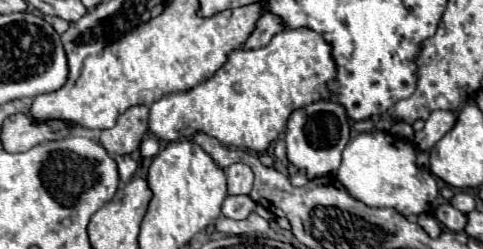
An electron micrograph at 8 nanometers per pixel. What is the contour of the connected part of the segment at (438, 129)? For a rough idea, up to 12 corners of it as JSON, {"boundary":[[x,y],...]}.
{"boundary":[[435,110],[421,132],[417,150],[429,150],[457,122],[457,112]]}

